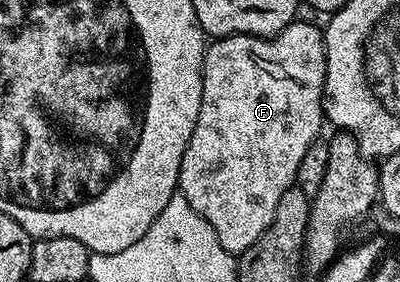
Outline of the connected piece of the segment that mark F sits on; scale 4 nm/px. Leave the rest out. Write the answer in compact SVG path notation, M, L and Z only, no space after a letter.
M302 18L296 19L287 25L277 36L264 38L262 36L224 36L216 39L215 44L203 53L203 89L201 90L201 110L197 114L197 126L193 126L193 134L189 138L189 146L181 158L181 170L179 171L178 191L182 192L184 198L213 226L217 234L217 242L225 246L225 250L232 254L238 254L249 250L261 234L273 222L273 214L277 214L277 202L281 202L281 194L289 190L295 184L297 166L301 166L301 157L309 146L320 139L319 127L324 127L325 117L323 114L323 83L327 73L327 59L323 46L323 34L320 25L306 24Z

